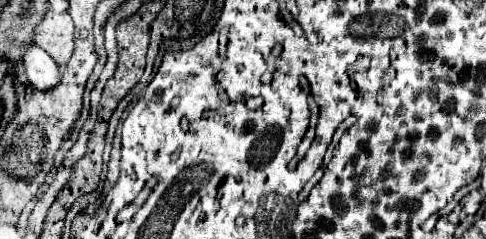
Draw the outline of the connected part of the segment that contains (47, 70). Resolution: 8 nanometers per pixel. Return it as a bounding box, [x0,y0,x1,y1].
[23,45,61,91]

